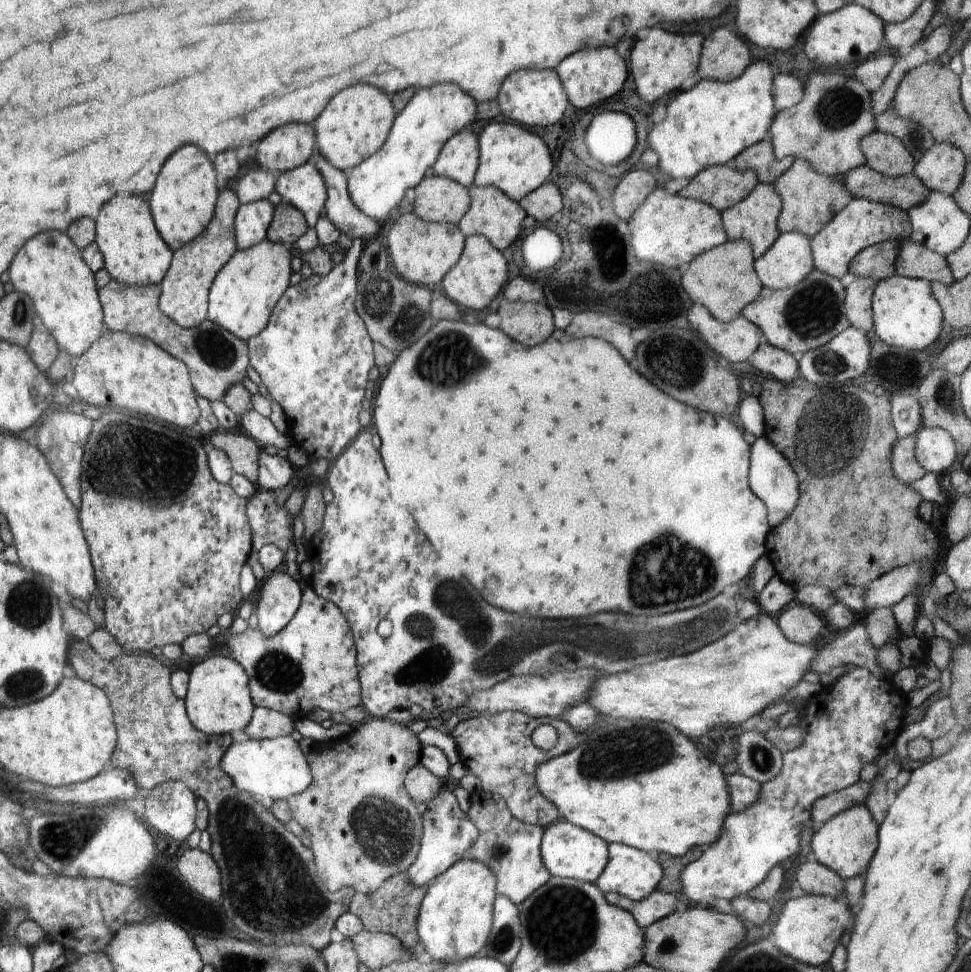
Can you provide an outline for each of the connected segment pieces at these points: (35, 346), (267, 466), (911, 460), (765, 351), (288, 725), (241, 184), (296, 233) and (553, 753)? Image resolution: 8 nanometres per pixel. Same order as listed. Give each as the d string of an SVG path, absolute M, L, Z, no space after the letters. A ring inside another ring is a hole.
M35 319L27 350L35 360L36 366L47 373L59 356L59 343L56 342L56 338L52 338L51 331L44 326L43 322Z
M261 449L257 486L261 490L275 491L284 488L294 478L294 468L289 459L271 455Z
M908 436L892 450L892 474L902 482L914 482L926 474L926 469L916 460L916 436Z
M763 341L750 358L750 363L764 374L783 383L792 382L799 371L799 361L792 354Z
M254 707L252 718L243 730L250 740L264 740L291 735L293 720L286 714L264 707Z
M262 167L248 170L244 176L236 179L236 194L240 204L256 202L260 199L268 199L275 191L276 181L272 172Z
M282 200L274 207L274 218L268 226L267 239L292 248L307 230L308 224L304 214L292 204Z
M518 711L481 713L458 723L447 735L456 743L460 762L466 764L469 774L480 780L480 789L484 793L501 796L516 820L544 828L559 818L556 806L540 794L535 776L540 764L578 746L578 732L568 722L556 718L532 718ZM540 724L550 724L558 733L558 742L552 750L541 750L532 742L531 734Z

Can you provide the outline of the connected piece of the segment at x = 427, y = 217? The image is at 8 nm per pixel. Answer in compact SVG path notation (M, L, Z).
M427 174L414 187L413 213L424 222L457 225L470 208L468 188L448 177Z

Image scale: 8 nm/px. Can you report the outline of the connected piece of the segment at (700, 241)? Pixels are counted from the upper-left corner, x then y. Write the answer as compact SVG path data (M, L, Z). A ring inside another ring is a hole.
M656 187L632 215L632 246L638 260L658 262L668 268L692 262L699 254L727 241L721 211L708 203L669 194Z

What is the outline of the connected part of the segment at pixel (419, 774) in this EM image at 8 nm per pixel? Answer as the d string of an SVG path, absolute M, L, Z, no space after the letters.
M420 763L408 770L404 786L415 805L434 800L442 788L441 780Z

